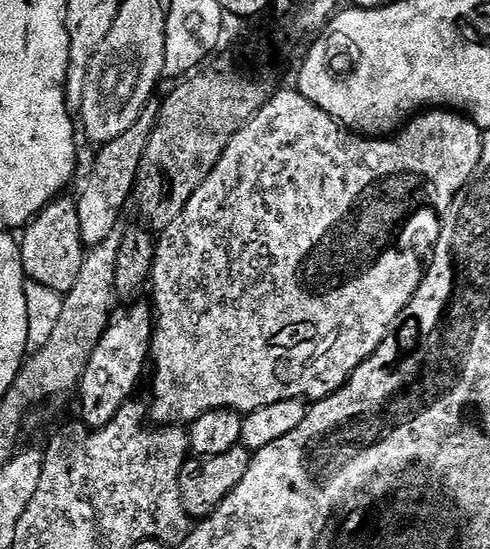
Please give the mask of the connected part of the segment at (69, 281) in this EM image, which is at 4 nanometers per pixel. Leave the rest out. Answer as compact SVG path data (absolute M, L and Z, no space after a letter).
M68 194L57 196L29 224L24 225L22 235L18 243L25 277L49 290L61 294L69 292L74 287L74 281L78 279L86 255L86 245L82 242L82 226L78 223L76 200L68 197Z

